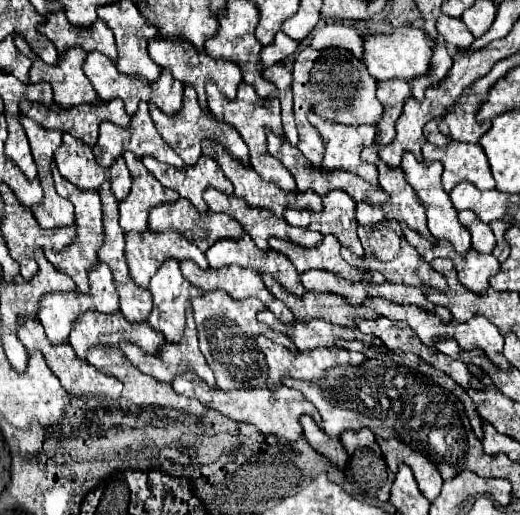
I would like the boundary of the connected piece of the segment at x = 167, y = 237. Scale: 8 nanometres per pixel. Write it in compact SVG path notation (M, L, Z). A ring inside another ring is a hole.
M146 232L142 234L126 234L126 262L132 280L148 290L150 278L158 272L162 262L166 260L194 260L202 270L210 268L206 262L206 256L190 244L186 238L174 232L164 232L164 234L154 234Z

